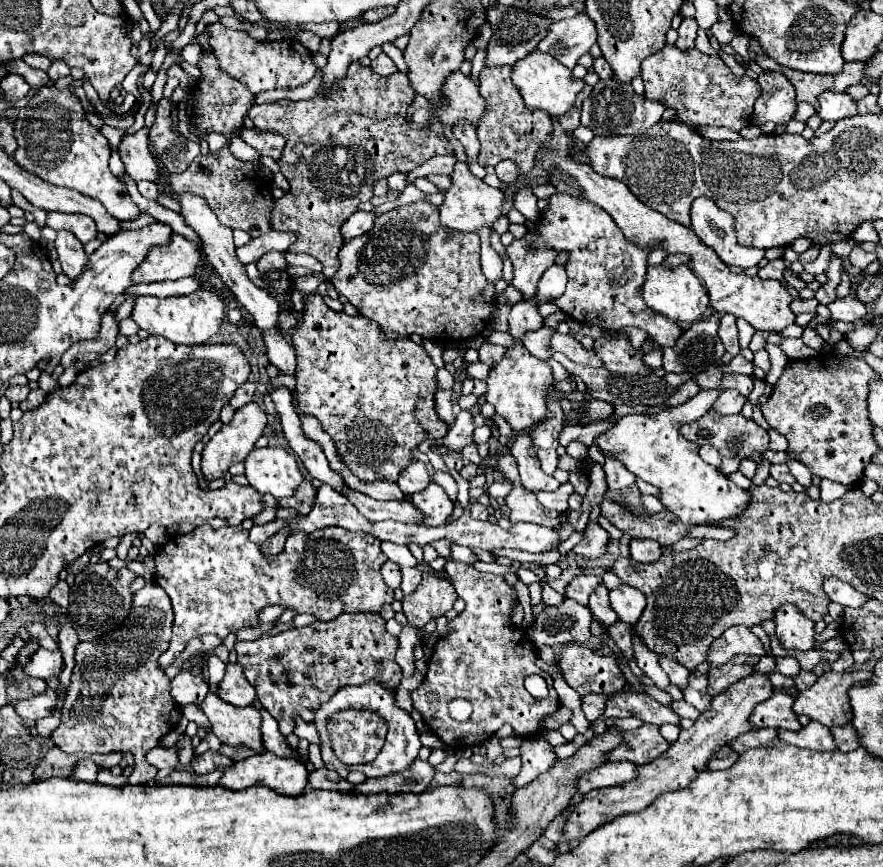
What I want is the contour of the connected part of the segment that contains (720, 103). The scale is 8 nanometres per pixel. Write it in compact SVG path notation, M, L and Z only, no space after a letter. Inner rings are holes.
M664 45L658 53L646 57L640 75L646 87L644 97L660 101L666 109L674 109L674 119L696 131L700 127L728 127L732 131L748 127L754 101L760 95L760 87L754 79L748 75L736 77L718 55L706 55L698 49L678 51L676 45Z

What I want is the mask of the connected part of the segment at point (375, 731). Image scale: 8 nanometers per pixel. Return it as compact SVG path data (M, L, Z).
M338 711L330 723L330 737L336 757L344 765L362 765L374 761L384 745L388 725L372 711Z

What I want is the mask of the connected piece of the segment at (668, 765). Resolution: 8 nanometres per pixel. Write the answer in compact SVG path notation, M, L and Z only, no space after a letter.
M754 673L754 675L748 675L746 679L734 683L724 693L716 695L712 699L712 707L698 717L698 721L694 723L692 729L682 729L678 741L672 743L672 747L664 755L654 759L654 763L638 767L640 777L636 781L630 781L624 785L614 785L614 787L602 787L602 789L594 789L590 793L586 793L582 803L576 805L568 817L568 823L564 827L564 839L578 841L586 833L594 831L600 825L614 821L620 815L638 813L638 811L646 809L658 795L686 787L690 781L694 781L698 777L698 773L702 773L708 767L708 761L720 751L720 747L724 747L728 741L732 741L738 735L752 729L748 723L750 713L754 711L754 707L758 703L766 701L772 693L774 693L774 687L770 685L768 675Z

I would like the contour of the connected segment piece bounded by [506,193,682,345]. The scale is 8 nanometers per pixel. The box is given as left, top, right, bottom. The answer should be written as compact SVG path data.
M556 193L548 201L550 207L540 215L538 233L528 231L524 239L512 241L506 247L506 253L514 265L512 285L524 293L524 299L534 297L538 279L550 265L554 265L558 235L562 235L562 251L570 253L566 263L568 285L564 295L554 299L554 303L568 317L576 319L578 323L610 331L620 331L626 325L636 325L646 329L658 345L674 345L682 329L664 315L656 315L650 307L646 307L642 299L642 283L646 281L646 257L650 249L642 249L630 243L604 209L586 199L574 199L572 195Z

